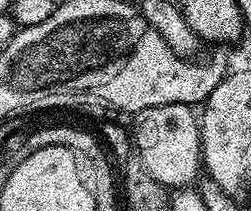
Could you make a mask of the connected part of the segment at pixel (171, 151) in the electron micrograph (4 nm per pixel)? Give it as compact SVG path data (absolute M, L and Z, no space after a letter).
M154 105L137 111L130 127L132 146L144 169L172 190L191 187L202 170L200 122L194 113L193 107L186 105Z

